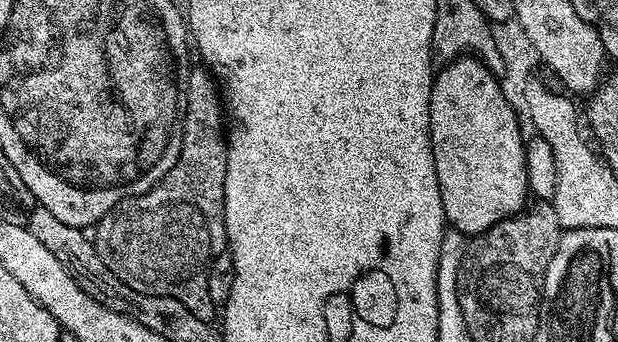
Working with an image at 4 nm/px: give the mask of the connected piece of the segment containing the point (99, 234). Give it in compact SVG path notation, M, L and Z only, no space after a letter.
M191 68L187 72L185 109L183 111L183 139L181 140L181 152L177 156L177 164L173 164L173 168L169 168L169 172L165 172L163 179L151 190L146 190L144 194L121 200L113 207L94 227L93 241L95 250L101 256L105 268L109 272L113 272L113 276L117 276L117 280L129 284L129 288L133 288L136 292L145 292L153 296L169 296L173 300L185 304L185 308L189 308L189 312L193 312L193 316L197 316L197 320L214 323L217 318L217 308L213 304L213 300L209 300L209 268L213 264L215 257L228 249L227 229L225 228L225 216L223 215L223 185L225 184L225 168L227 167L227 139L225 137L225 118L221 113L220 87L217 85L216 79L210 70L206 68L198 69Z

